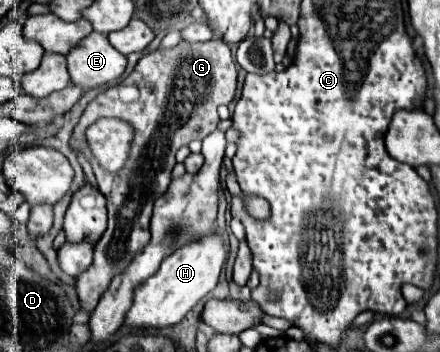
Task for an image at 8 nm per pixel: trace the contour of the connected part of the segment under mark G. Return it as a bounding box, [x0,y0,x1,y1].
[70,39,238,311]

